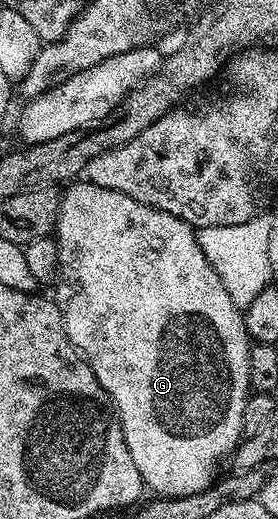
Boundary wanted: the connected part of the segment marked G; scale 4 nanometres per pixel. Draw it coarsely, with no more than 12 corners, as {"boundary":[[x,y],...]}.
{"boundary":[[58,201],[58,296],[142,483],[204,491],[250,345],[194,225]]}

